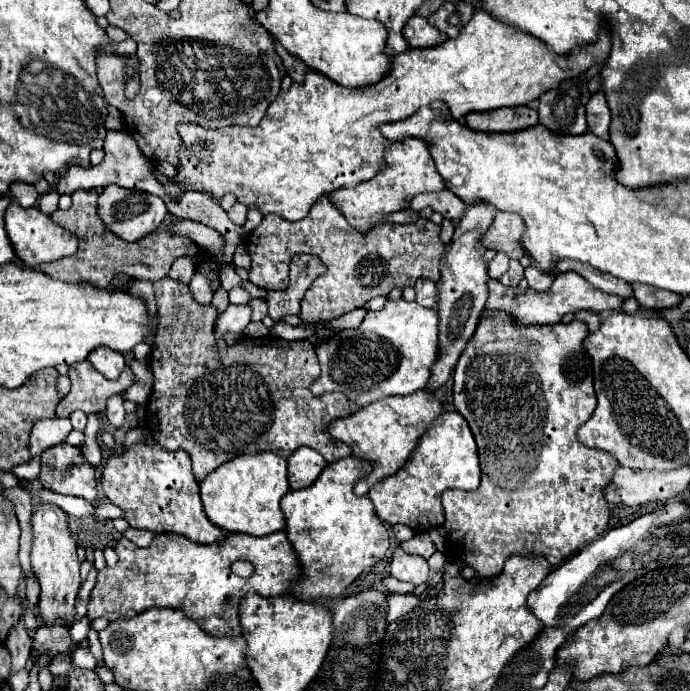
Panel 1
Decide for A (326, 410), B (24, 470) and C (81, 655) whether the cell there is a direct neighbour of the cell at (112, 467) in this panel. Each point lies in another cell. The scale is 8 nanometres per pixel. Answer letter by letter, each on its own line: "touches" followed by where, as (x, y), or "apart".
A: touches (175, 450)
B: apart
C: apart

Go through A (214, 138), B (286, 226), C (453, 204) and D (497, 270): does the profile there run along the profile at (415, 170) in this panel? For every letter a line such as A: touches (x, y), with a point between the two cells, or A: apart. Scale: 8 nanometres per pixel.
A: touches (367, 179)
B: touches (348, 221)
C: touches (424, 192)
D: apart

